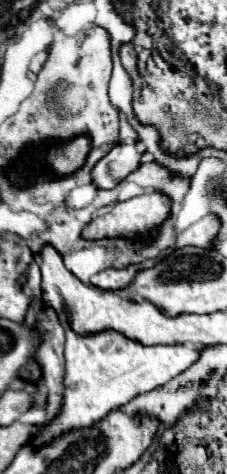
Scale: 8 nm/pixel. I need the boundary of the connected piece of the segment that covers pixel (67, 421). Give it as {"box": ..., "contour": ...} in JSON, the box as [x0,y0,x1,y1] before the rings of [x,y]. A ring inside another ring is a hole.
{"box":[30,322,200,450],"contour":[[[68,322],[66,326],[66,374],[64,374],[64,392],[62,406],[58,414],[36,426],[36,432],[30,438],[30,444],[38,450],[52,444],[56,438],[72,432],[94,426],[106,418],[112,410],[128,404],[140,394],[146,394],[158,386],[164,386],[180,372],[190,368],[200,356],[198,346],[194,344],[172,344],[172,346],[140,346],[116,330],[102,330],[100,334],[76,334]]]}

